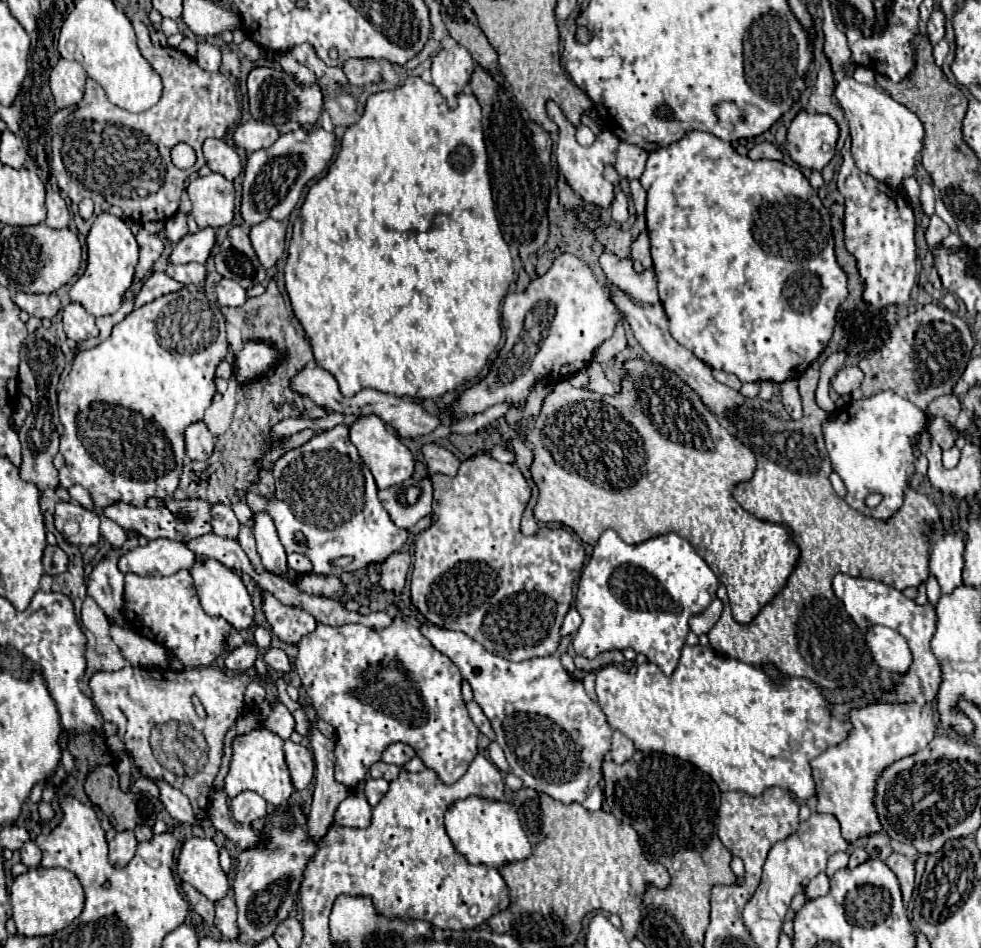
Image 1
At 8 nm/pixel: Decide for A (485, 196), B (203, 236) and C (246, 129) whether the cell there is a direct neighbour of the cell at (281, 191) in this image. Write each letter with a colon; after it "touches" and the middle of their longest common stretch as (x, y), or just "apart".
A: touches (331, 160)
B: apart
C: touches (264, 148)

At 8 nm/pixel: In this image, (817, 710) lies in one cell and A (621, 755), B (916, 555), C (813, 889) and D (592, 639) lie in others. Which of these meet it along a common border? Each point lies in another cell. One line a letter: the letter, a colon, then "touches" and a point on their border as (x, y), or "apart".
A: touches (627, 737)
B: touches (731, 657)
C: apart
D: touches (661, 669)

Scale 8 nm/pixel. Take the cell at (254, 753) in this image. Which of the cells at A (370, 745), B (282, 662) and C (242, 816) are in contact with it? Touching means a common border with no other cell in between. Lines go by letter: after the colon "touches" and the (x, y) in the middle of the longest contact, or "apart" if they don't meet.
A: apart
B: apart
C: touches (255, 793)

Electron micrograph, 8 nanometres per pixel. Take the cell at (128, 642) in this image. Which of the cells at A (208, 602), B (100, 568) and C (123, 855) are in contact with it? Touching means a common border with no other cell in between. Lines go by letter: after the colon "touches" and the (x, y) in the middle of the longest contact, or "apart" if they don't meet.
A: apart
B: touches (117, 623)
C: apart

